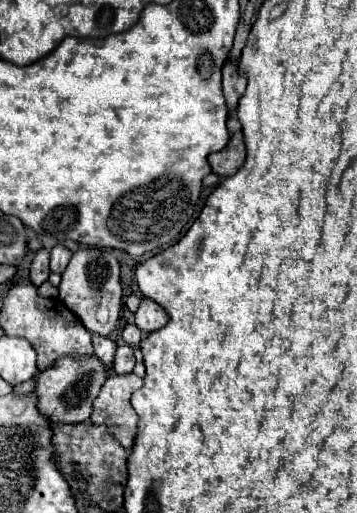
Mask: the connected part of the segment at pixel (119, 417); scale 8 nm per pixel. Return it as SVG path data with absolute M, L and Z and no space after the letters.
M115 374L109 376L103 384L99 396L93 400L93 412L89 420L99 426L105 424L109 432L125 446L125 450L131 450L135 438L137 438L137 424L139 416L129 404L129 398L133 390L143 386L143 378L137 374Z

